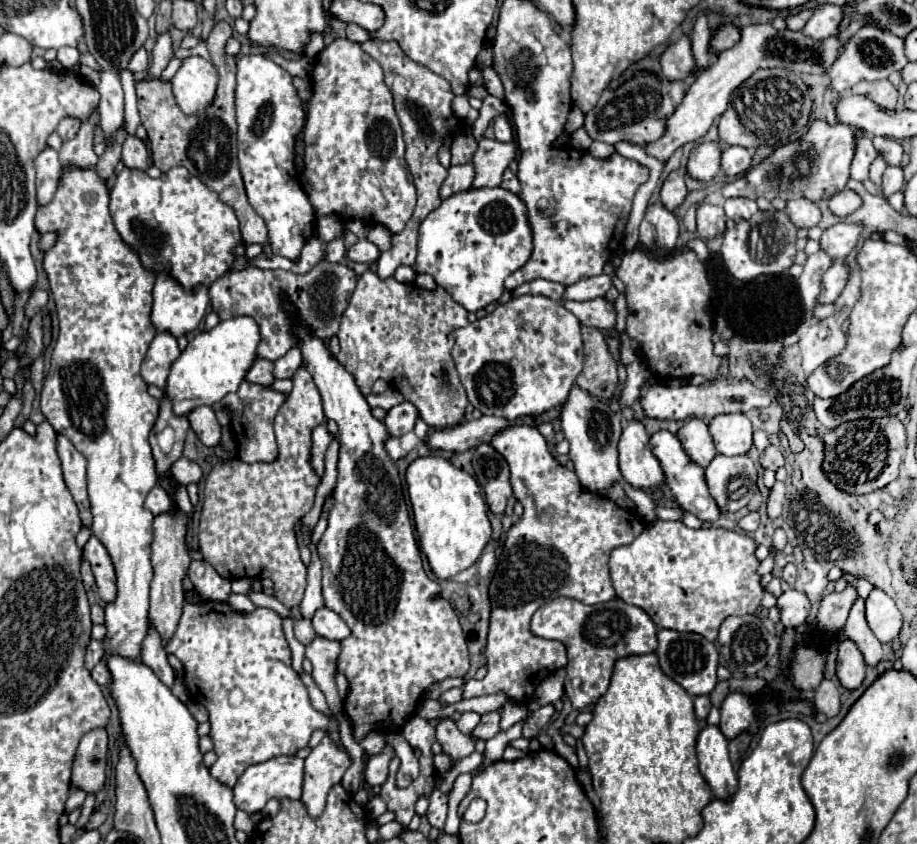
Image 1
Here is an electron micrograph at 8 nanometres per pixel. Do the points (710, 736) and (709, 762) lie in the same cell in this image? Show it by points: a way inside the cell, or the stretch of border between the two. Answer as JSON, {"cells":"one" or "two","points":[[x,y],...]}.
{"cells":"one","points":[[709,751]]}

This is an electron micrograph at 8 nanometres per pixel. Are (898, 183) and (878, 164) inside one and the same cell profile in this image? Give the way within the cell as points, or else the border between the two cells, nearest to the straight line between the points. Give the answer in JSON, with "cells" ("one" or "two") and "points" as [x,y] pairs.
{"cells":"two","points":[[883,195],[881,189],[881,181],[886,165]]}

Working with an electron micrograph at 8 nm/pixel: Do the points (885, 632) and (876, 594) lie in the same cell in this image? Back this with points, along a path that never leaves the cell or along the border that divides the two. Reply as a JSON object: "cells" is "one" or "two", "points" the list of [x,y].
{"cells":"one","points":[[881,613]]}

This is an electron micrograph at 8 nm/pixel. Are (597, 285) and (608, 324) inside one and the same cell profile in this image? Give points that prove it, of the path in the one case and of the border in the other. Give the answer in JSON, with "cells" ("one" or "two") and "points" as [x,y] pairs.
{"cells":"two","points":[[562,299],[584,301],[604,297]]}

